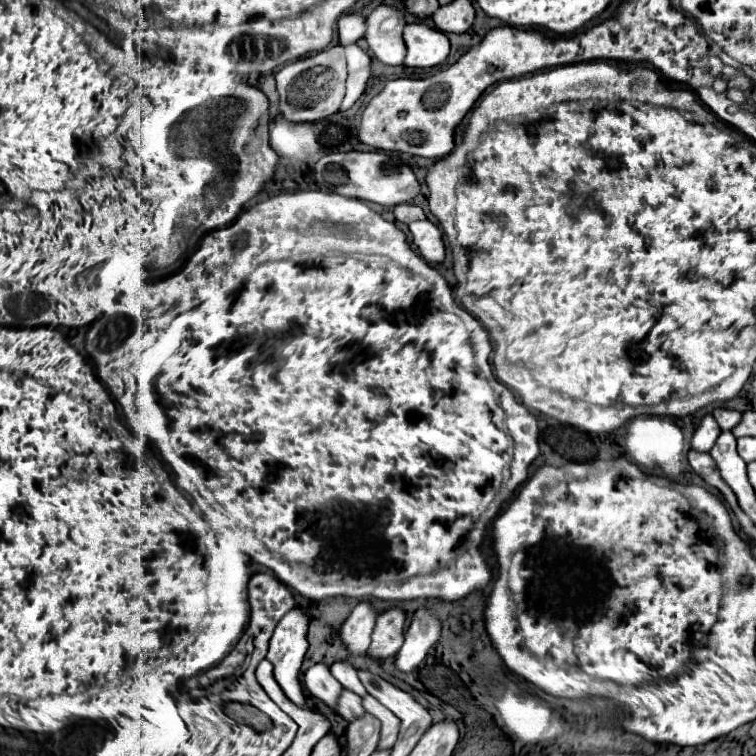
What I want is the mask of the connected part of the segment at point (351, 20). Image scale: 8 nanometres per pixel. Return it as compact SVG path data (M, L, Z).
M359 13L343 15L337 21L337 33L339 33L339 45L347 47L351 43L357 43L363 37L363 17Z

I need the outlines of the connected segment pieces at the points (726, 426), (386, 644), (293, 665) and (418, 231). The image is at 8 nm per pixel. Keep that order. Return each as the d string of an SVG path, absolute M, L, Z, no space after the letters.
M713 409L711 415L717 421L717 425L721 427L721 431L731 431L741 419L741 413L739 411L731 411L731 409Z
M389 609L381 613L371 633L371 645L367 649L367 657L373 661L393 657L403 645L405 637L403 627L405 627L405 613L401 609Z
M297 607L291 609L281 619L281 623L277 623L275 633L273 633L271 641L269 641L269 653L267 653L267 659L273 665L275 681L279 683L283 693L289 697L289 701L293 701L297 707L305 705L305 697L303 697L301 683L299 683L299 667L301 667L303 657L305 657L307 647L309 647L309 643L307 643L307 627L309 627L309 617L301 609L297 609Z
M429 219L413 221L409 225L409 231L413 233L413 243L417 245L419 253L425 257L425 261L429 261L429 263L443 261L443 257L445 257L443 233L435 223L431 223Z

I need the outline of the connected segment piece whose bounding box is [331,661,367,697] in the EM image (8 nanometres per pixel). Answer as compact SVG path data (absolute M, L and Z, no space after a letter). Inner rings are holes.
M345 661L333 663L333 665L331 665L331 675L333 675L345 689L353 691L355 695L359 695L359 697L365 697L365 695L367 695L363 683L361 683L359 677L357 677L357 671L355 671L349 663L345 663Z

